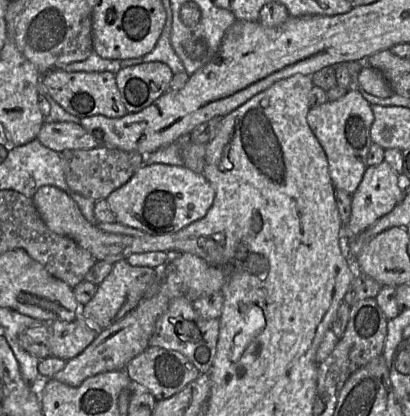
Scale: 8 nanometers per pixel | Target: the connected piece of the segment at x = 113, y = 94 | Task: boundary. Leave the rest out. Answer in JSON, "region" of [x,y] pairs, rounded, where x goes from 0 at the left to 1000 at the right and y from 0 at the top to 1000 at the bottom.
{"region":[[[127,166],[102,183],[102,200],[127,233],[159,267],[190,284],[251,276],[266,284],[293,284],[307,276],[280,178],[271,173],[163,173]]]}

